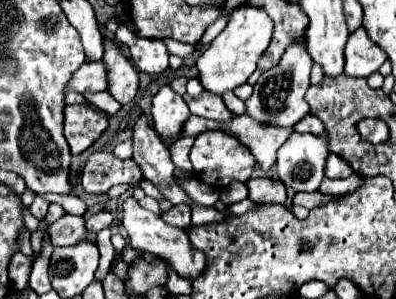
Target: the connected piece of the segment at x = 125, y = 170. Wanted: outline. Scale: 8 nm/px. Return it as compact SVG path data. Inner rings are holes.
M92 153L82 169L82 187L86 193L102 195L118 183L138 183L142 177L132 159L118 159L112 153Z

